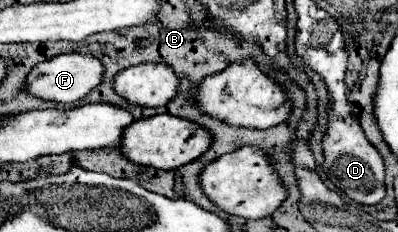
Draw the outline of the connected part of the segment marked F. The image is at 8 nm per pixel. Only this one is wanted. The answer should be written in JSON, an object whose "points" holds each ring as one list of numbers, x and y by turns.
{"points":[[60,54,52,60,46,60,38,66,32,68,28,74,28,92,42,98,42,100,52,100,52,102,62,102,62,104,72,104,80,98,84,98,94,86,98,86,104,78,104,64,90,54]]}

